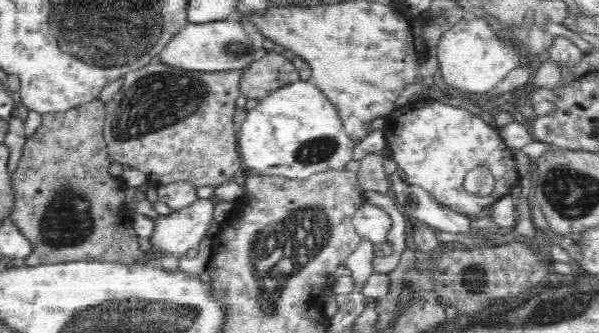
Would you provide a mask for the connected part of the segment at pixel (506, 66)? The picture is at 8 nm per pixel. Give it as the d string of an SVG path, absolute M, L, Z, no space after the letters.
M483 18L459 20L447 29L440 38L437 49L438 67L445 84L464 93L486 93L517 68L521 54L515 44L505 44L495 36Z

